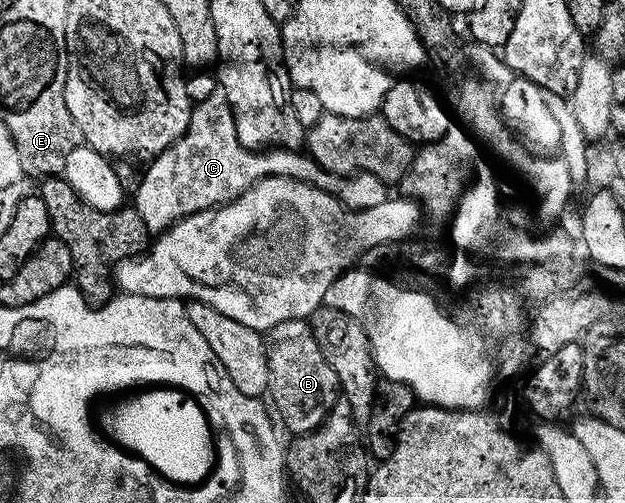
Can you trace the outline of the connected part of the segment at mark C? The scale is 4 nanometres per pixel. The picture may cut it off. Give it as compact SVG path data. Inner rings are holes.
M216 87L204 101L195 101L191 110L191 118L187 129L178 137L168 149L154 158L155 161L143 173L143 182L135 193L133 207L141 215L152 234L159 235L171 228L176 221L184 217L191 217L195 213L202 213L204 209L214 209L227 204L227 185L248 185L266 176L286 176L295 180L304 181L323 192L334 195L346 208L354 211L368 209L387 200L386 184L379 177L371 173L357 173L340 175L329 173L304 152L283 149L287 147L273 147L267 153L250 153L248 146L240 141L235 130L235 120L231 108L222 89Z

